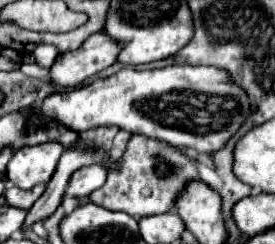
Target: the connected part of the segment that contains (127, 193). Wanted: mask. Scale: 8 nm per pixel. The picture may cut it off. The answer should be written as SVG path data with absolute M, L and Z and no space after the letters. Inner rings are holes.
M135 134L127 142L127 150L119 162L119 170L109 170L107 182L103 184L103 188L91 194L91 202L107 210L127 212L139 220L145 216L171 212L175 208L175 200L179 198L179 194L185 192L191 180L201 180L201 178L195 164L189 158L189 148L175 148L169 146L167 142ZM159 162L167 166L165 172L161 172L161 176L157 174Z

